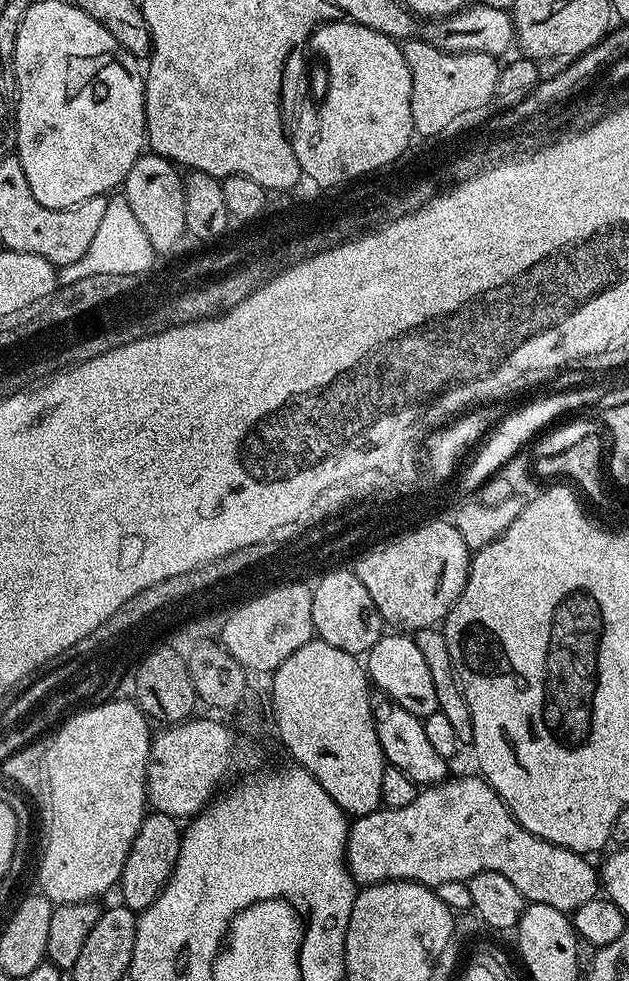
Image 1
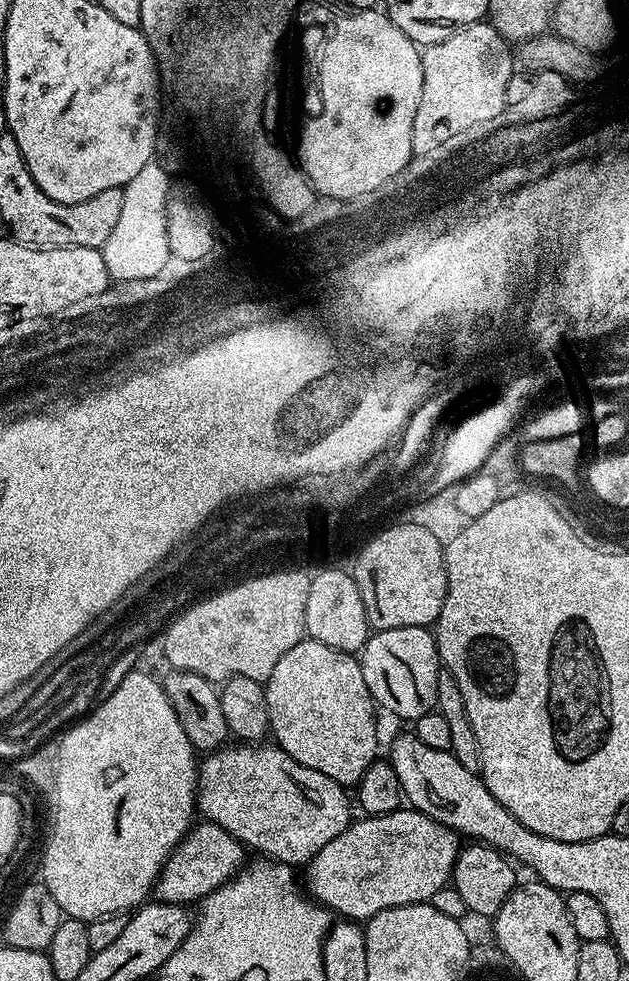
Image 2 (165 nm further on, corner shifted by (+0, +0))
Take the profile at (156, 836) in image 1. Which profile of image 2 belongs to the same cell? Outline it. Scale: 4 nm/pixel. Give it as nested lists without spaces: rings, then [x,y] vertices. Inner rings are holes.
[[[211,822],[197,823],[188,829],[180,845],[168,855],[168,860],[156,879],[155,899],[161,904],[195,905],[224,881],[232,879],[237,869],[245,863],[244,852],[246,853],[245,845],[222,830],[222,826]]]

